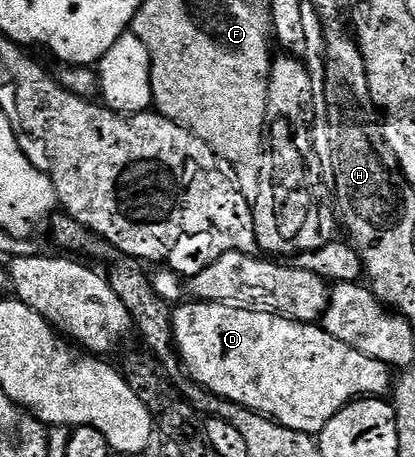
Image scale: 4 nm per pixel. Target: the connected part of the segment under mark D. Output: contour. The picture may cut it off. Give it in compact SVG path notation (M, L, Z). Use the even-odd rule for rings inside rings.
M190 302L176 306L171 313L175 350L179 352L184 372L206 391L248 407L258 415L267 415L289 429L318 436L341 409L356 399L383 397L392 390L392 368L373 357L365 357L365 353L357 353L345 341L337 341L321 325L289 321L229 303Z

